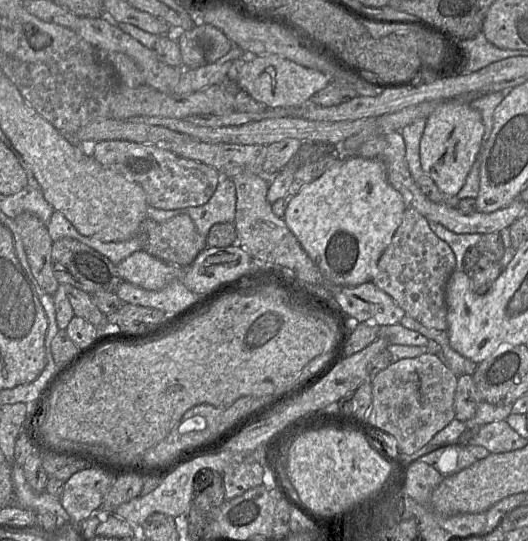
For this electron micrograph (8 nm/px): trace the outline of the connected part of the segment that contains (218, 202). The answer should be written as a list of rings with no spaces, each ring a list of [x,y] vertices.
[[[221,176],[217,188],[207,203],[197,207],[186,207],[182,209],[174,209],[171,211],[162,209],[167,212],[153,212],[153,220],[157,223],[165,222],[177,215],[186,214],[194,222],[197,231],[203,237],[207,237],[210,228],[216,223],[231,223],[235,220],[236,213],[236,188],[230,177]]]

